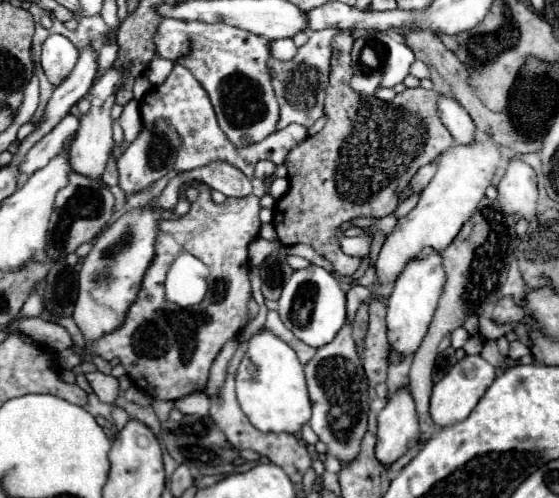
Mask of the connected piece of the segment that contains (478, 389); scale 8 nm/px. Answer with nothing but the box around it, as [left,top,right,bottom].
[431,355,497,427]

